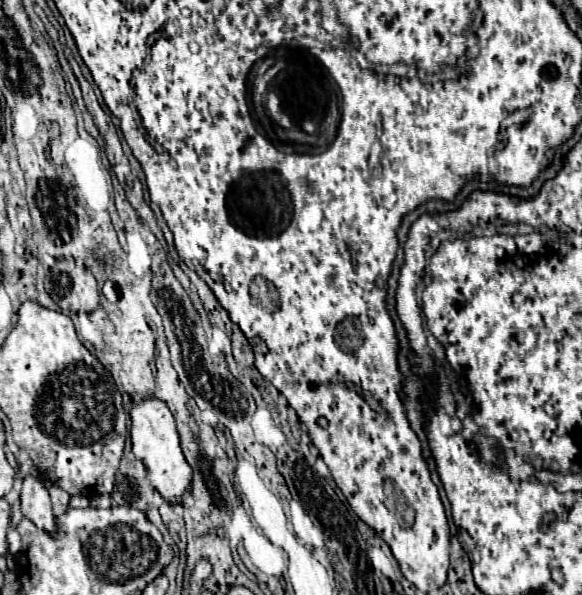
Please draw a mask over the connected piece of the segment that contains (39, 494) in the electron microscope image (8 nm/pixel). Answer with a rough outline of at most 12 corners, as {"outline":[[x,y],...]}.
{"outline":[[32,476],[22,484],[22,514],[52,532],[46,486]]}

